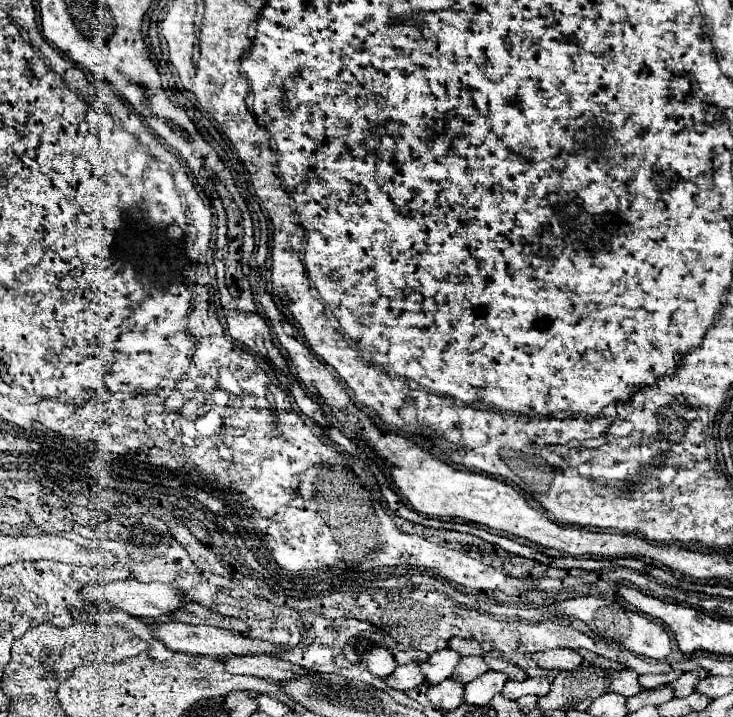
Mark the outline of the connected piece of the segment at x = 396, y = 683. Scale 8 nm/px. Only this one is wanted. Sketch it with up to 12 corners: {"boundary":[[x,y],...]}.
{"boundary":[[416,663],[396,667],[386,679],[400,691],[422,685],[424,673]]}

